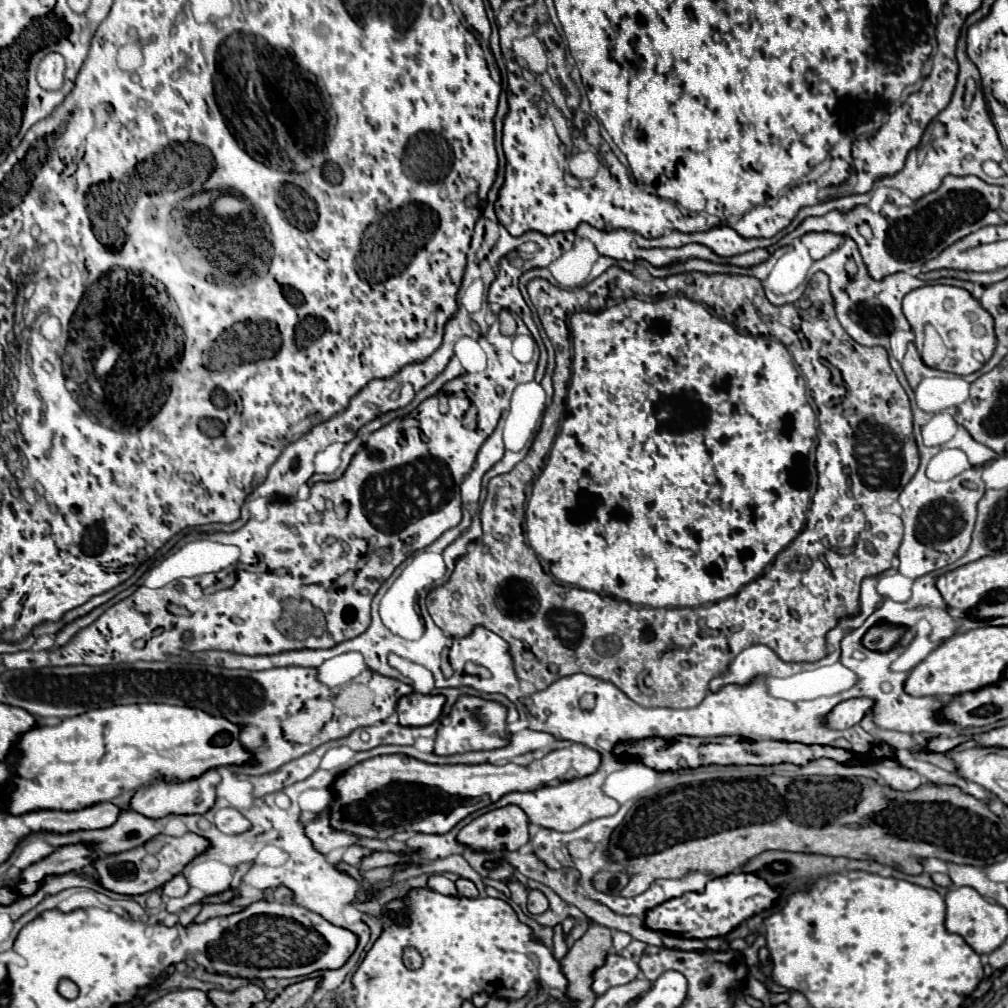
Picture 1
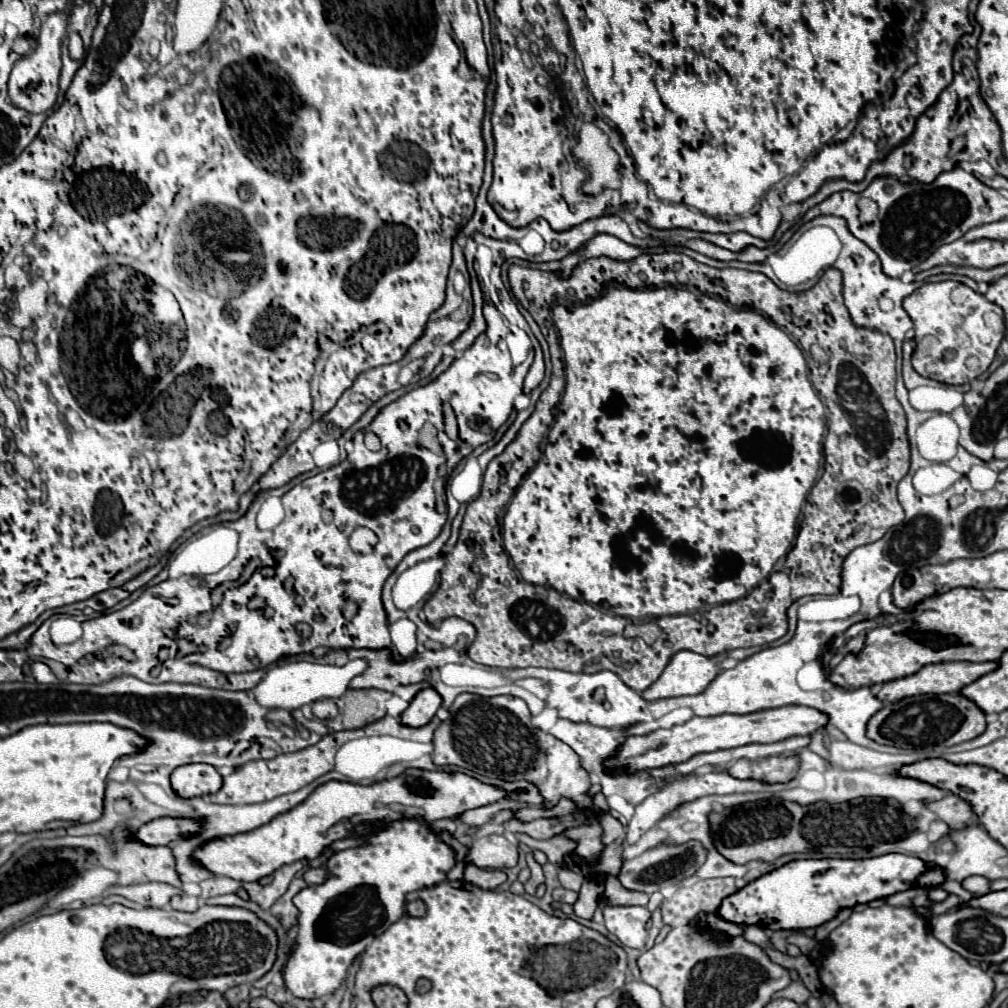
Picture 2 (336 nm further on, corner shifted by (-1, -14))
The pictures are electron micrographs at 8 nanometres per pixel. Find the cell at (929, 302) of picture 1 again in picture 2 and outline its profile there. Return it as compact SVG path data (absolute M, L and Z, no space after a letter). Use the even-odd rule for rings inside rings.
M957 281L925 283L903 301L903 307L915 329L913 367L919 375L939 383L965 385L985 373L1005 335L1003 311L995 303L989 303L983 295ZM969 357L979 361L977 369L967 365Z

